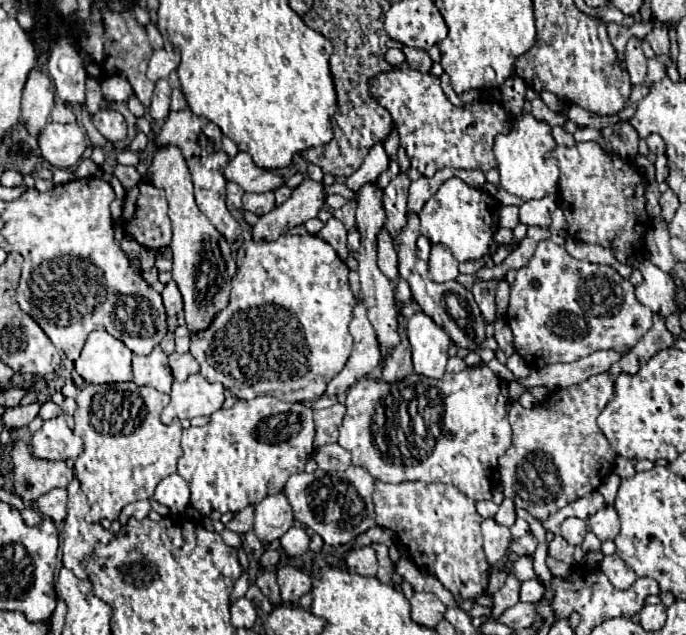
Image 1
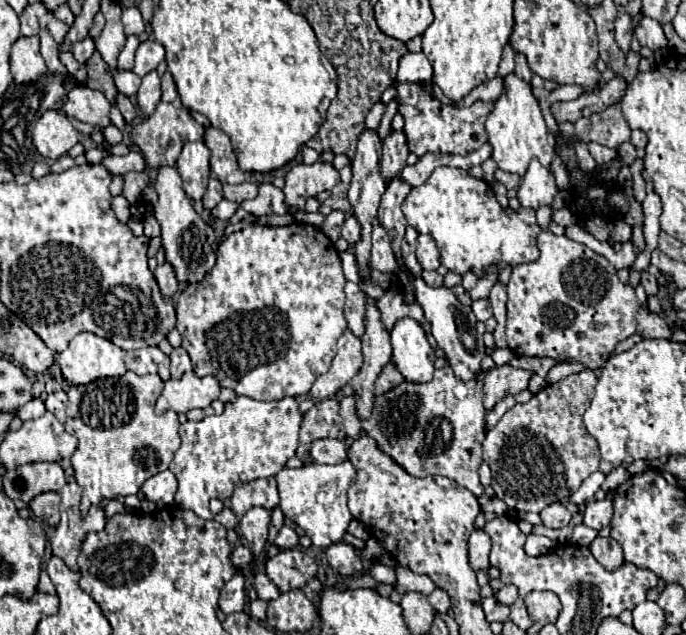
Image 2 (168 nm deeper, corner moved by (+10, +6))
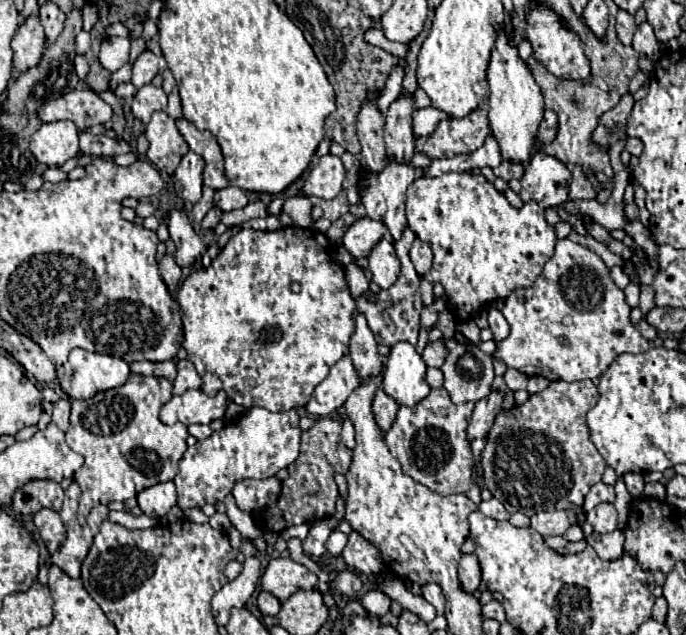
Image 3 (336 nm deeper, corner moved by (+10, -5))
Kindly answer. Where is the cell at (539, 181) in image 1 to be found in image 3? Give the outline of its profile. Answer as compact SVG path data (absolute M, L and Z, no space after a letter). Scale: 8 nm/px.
M497 25L499 39L491 53L487 81L489 81L489 127L493 137L499 143L501 155L505 161L527 165L531 157L541 151L537 143L539 123L543 119L543 95L537 87L535 79L531 77L529 67L519 59L517 47L511 47L507 41L507 27Z

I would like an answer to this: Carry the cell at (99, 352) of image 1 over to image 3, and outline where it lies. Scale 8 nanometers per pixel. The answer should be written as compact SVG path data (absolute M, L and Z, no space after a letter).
M73 349L69 361L59 367L57 379L71 399L89 399L97 391L121 387L129 377L129 365L123 359Z

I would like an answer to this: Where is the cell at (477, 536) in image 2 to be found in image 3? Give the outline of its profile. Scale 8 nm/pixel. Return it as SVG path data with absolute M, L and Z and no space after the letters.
M467 553L461 557L459 563L459 579L461 579L461 587L469 593L475 593L479 583L481 583L481 565L475 553Z

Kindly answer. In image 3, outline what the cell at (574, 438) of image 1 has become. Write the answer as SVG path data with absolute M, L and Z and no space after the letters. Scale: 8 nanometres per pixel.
M553 381L545 391L541 393L535 393L529 397L527 403L519 405L519 407L513 407L509 411L501 411L495 419L495 425L491 427L489 435L487 435L487 445L481 453L481 465L483 465L483 481L485 481L485 487L491 491L491 495L501 501L505 505L505 509L509 513L523 513L527 517L533 517L535 513L541 513L541 511L557 511L557 509L575 509L575 507L581 507L583 505L583 499L585 495L589 493L589 489L601 481L601 475L605 471L605 461L603 457L599 455L599 451L595 449L595 445L591 443L589 439L589 431L587 431L587 421L585 421L585 415L587 411L597 403L597 387L593 385L593 381L579 381L579 383L565 383L565 381Z

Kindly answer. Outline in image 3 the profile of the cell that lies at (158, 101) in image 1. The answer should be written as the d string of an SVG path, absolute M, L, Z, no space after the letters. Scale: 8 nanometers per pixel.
M147 83L145 87L141 87L137 91L133 105L131 105L131 111L139 121L149 123L153 111L159 111L159 109L167 109L167 95L163 93L161 87Z

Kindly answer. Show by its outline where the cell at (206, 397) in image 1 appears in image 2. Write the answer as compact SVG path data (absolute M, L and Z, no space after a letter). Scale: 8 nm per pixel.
M187 372L181 380L167 380L165 388L157 400L155 412L163 414L175 410L185 414L193 408L207 408L213 400L219 398L219 382L213 376L199 378L195 372Z

